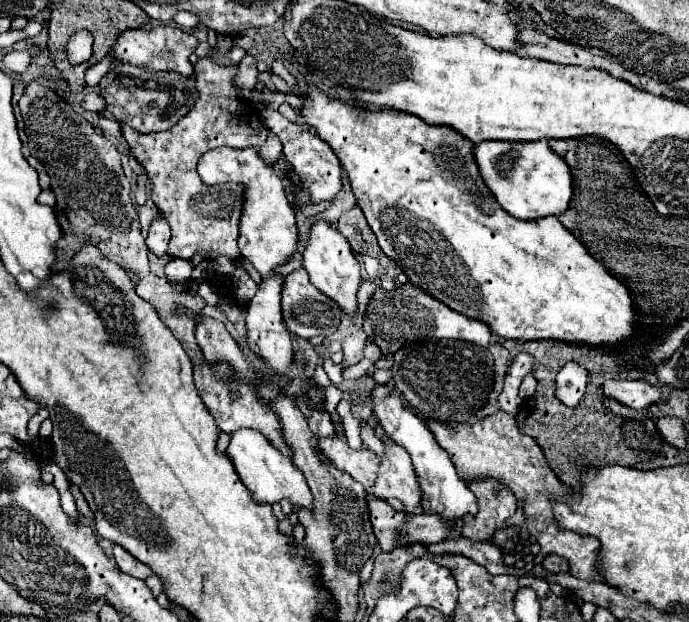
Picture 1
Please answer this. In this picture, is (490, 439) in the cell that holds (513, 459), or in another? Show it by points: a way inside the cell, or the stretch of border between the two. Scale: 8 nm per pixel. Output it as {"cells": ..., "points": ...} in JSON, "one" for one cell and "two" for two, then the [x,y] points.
{"cells":"one","points":[[516,454]]}

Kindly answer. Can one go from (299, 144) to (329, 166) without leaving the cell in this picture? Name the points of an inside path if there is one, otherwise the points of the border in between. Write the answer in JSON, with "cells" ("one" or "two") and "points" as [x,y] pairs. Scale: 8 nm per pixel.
{"cells":"one","points":[[307,146],[311,154],[327,166]]}

